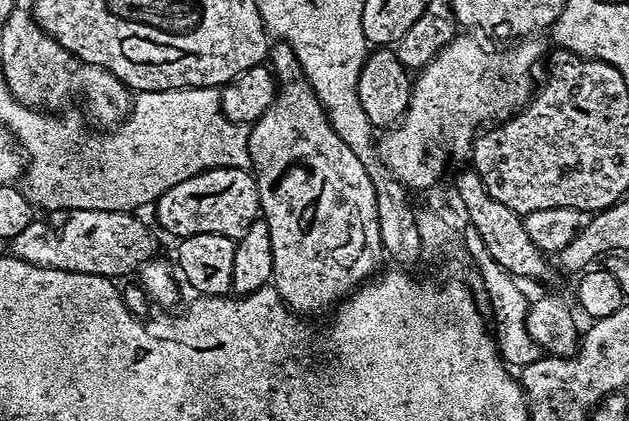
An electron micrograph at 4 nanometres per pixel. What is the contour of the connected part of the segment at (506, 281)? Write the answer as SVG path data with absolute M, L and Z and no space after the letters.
M465 224L460 232L462 234L463 252L467 258L471 257L480 273L484 291L493 311L492 315L497 324L494 327L494 334L495 340L498 342L499 353L507 366L516 369L526 368L542 356L541 348L527 331L526 314L530 308L530 299L520 289L519 285L521 284L517 281L517 278L506 272L504 267L489 254L488 247L485 246L484 239L480 236L480 231L474 225Z

